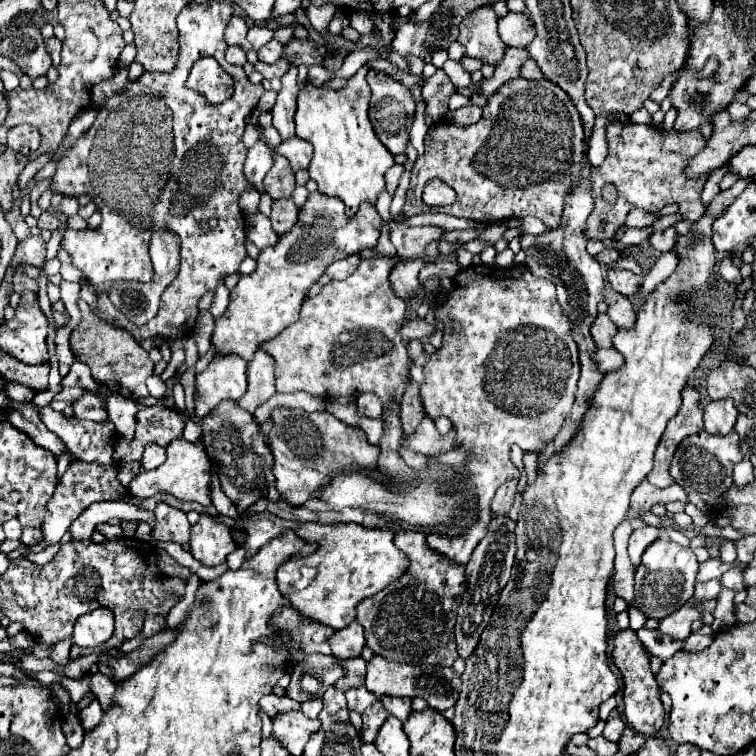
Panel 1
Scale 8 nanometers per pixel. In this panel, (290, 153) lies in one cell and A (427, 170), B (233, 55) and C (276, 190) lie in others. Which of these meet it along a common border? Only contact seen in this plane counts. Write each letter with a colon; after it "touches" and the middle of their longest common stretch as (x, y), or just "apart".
A: apart
B: apart
C: touches (287, 160)

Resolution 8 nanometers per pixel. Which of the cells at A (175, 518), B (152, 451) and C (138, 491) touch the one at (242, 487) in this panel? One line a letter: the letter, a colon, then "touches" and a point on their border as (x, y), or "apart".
A: apart
B: apart
C: touches (207, 454)

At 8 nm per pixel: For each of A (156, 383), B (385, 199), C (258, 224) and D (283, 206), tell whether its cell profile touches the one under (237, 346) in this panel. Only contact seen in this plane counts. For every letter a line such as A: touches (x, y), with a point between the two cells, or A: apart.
A: apart
B: touches (378, 213)
C: touches (271, 245)
D: touches (294, 224)

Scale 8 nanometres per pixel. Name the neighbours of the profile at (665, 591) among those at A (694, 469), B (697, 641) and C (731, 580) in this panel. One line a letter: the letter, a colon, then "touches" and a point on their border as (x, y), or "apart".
A: apart
B: apart
C: apart

